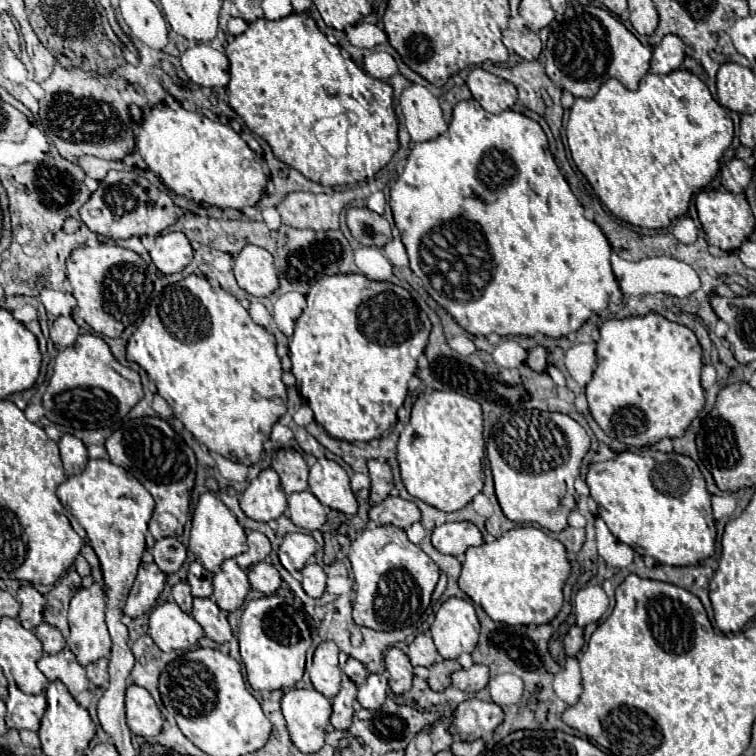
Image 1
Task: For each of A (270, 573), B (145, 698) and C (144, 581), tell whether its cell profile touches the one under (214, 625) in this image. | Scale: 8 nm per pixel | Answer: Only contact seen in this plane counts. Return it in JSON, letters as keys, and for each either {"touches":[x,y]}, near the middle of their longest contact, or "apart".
{"A":"apart","B":"apart","C":"apart"}

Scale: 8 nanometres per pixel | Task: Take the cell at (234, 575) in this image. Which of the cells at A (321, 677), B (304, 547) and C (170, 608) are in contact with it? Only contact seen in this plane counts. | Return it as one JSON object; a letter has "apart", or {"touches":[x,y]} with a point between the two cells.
{"A":"apart","B":"apart","C":"apart"}

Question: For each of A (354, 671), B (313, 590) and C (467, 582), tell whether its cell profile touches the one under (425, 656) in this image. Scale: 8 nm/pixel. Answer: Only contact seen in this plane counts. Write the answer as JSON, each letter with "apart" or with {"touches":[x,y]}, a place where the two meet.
{"A":"apart","B":"apart","C":"apart"}

